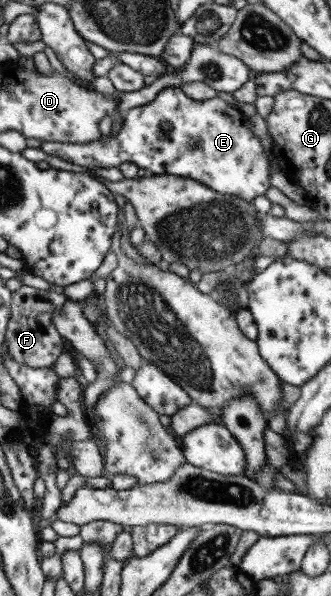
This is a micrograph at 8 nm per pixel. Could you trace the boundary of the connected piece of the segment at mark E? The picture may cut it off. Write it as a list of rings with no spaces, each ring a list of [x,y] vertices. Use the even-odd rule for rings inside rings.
[[[169,86],[160,89],[149,103],[128,111],[113,138],[85,143],[42,141],[38,148],[47,155],[88,169],[133,164],[147,174],[194,180],[219,194],[236,196],[245,202],[265,195],[271,187],[268,160],[259,140],[248,128],[247,117],[217,96],[193,101],[177,86]],[[163,120],[169,123],[167,131],[159,125]]]

